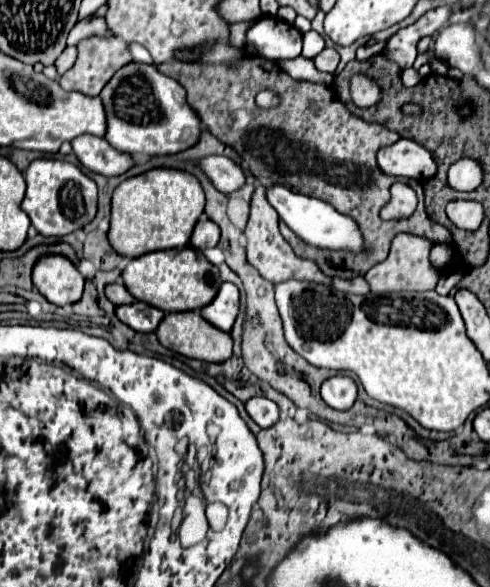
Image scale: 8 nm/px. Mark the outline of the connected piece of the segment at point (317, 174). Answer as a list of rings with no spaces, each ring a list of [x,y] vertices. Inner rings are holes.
[[[247,56],[247,58],[243,58],[243,62],[235,68],[235,70],[227,70],[227,66],[219,66],[219,64],[197,64],[197,62],[183,62],[183,60],[169,60],[169,62],[163,62],[163,64],[159,64],[157,66],[159,68],[159,72],[163,72],[163,74],[167,74],[167,76],[171,76],[171,78],[175,78],[175,80],[179,80],[181,84],[183,84],[183,88],[187,90],[187,102],[189,102],[189,106],[199,114],[199,118],[201,118],[201,122],[203,122],[203,126],[205,128],[209,128],[209,132],[213,134],[213,136],[217,136],[217,138],[221,138],[221,142],[225,142],[225,144],[229,144],[229,146],[233,146],[235,150],[237,150],[237,154],[241,156],[241,160],[249,166],[249,170],[251,170],[251,174],[263,184],[263,186],[273,186],[273,184],[279,184],[279,186],[289,186],[291,190],[295,190],[295,192],[299,192],[299,194],[309,194],[309,196],[315,196],[315,198],[319,198],[319,200],[325,200],[325,202],[329,202],[329,204],[333,204],[339,212],[343,212],[343,214],[353,214],[353,218],[355,220],[359,220],[359,226],[361,226],[361,230],[363,230],[363,236],[367,238],[367,246],[371,246],[371,258],[355,258],[353,254],[331,254],[329,250],[315,250],[313,246],[307,246],[305,242],[299,242],[299,238],[295,238],[295,234],[291,234],[291,230],[287,228],[287,224],[285,222],[281,222],[279,224],[279,228],[281,228],[281,234],[283,234],[283,238],[291,244],[291,248],[295,250],[295,254],[297,256],[301,256],[301,258],[307,258],[307,260],[313,260],[323,272],[327,272],[327,274],[331,274],[331,268],[341,268],[341,270],[347,270],[349,274],[359,274],[359,276],[363,276],[371,266],[375,266],[377,262],[381,262],[381,260],[385,260],[387,258],[387,254],[389,254],[389,244],[391,244],[391,238],[397,234],[397,232],[411,232],[411,234],[419,234],[419,236],[425,236],[425,238],[431,238],[433,242],[449,242],[449,244],[453,244],[453,240],[451,240],[451,234],[449,234],[449,230],[445,230],[441,224],[437,224],[437,222],[433,222],[429,216],[427,216],[427,212],[425,212],[425,206],[423,206],[423,188],[421,188],[421,184],[417,182],[417,180],[411,180],[411,178],[403,178],[403,182],[407,182],[415,192],[417,192],[417,198],[419,198],[419,204],[417,204],[417,210],[407,218],[407,220],[391,220],[391,222],[383,222],[381,218],[379,218],[379,210],[381,210],[381,206],[385,206],[387,202],[389,202],[389,186],[391,184],[395,184],[395,182],[399,182],[399,178],[397,176],[387,176],[387,174],[383,174],[381,170],[379,170],[379,166],[377,166],[377,162],[375,162],[375,154],[377,154],[377,150],[379,148],[383,148],[383,146],[387,146],[387,144],[395,144],[397,140],[399,140],[399,134],[395,134],[395,132],[391,132],[391,130],[387,130],[385,126],[379,126],[379,124],[369,124],[369,122],[365,122],[365,120],[361,120],[361,118],[357,118],[355,114],[351,114],[347,108],[345,108],[345,104],[337,98],[337,94],[333,92],[333,88],[329,88],[329,86],[323,86],[323,84],[311,84],[311,82],[297,82],[297,80],[293,80],[293,78],[287,78],[287,74],[283,74],[283,70],[279,70],[273,62],[269,62],[269,60],[263,60],[261,56]],[[263,88],[273,88],[273,90],[277,90],[279,92],[279,96],[281,96],[281,104],[277,106],[277,108],[269,108],[269,110],[263,110],[263,108],[259,108],[257,104],[255,104],[255,94],[259,92],[259,90],[263,90]],[[309,102],[315,102],[317,104],[317,108],[319,108],[319,112],[317,114],[313,114],[313,112],[309,112]]]

